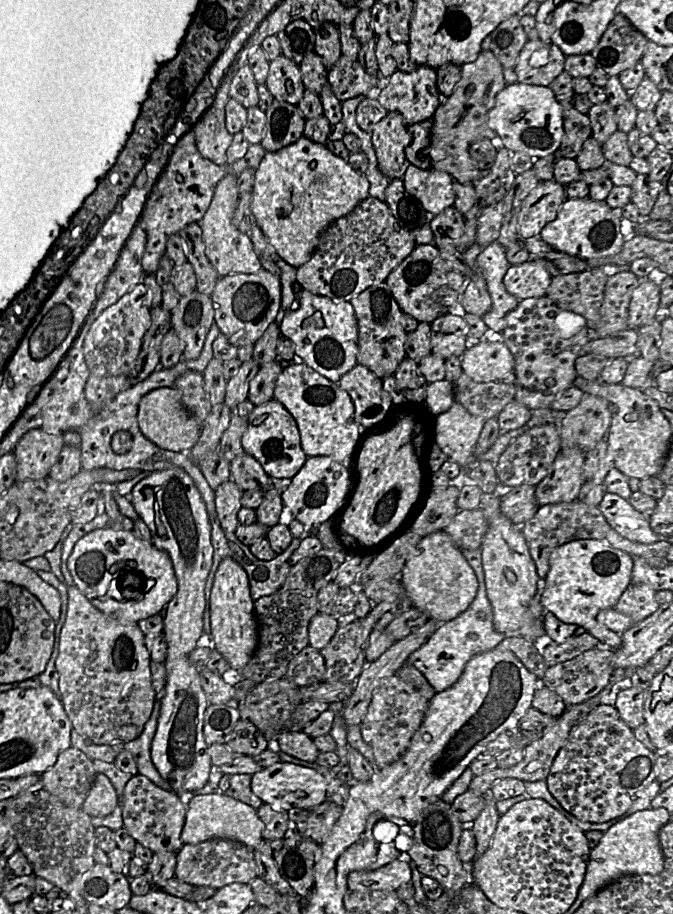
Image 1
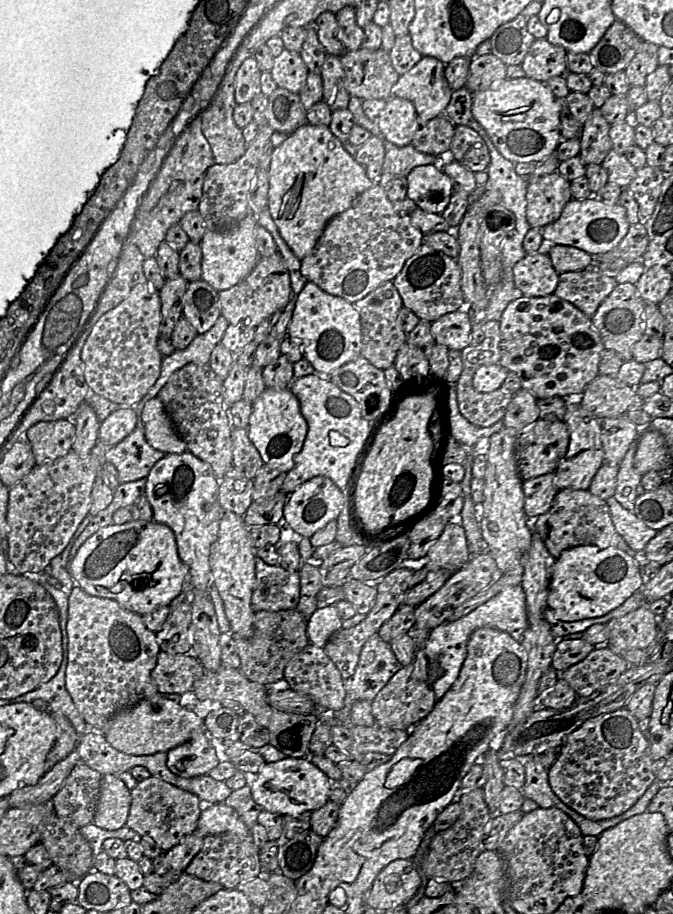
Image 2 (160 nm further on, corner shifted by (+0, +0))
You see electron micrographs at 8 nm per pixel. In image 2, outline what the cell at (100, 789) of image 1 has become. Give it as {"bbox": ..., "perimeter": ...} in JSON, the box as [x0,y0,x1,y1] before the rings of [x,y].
{"bbox":[92,774,131,830],"perimeter":[[[105,774],[96,812],[92,821],[105,830],[117,830],[126,825],[131,805],[131,790],[114,774]]]}

